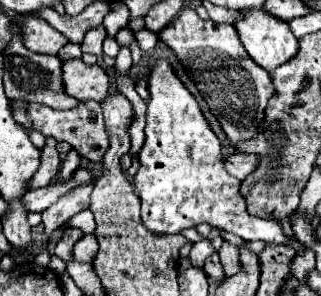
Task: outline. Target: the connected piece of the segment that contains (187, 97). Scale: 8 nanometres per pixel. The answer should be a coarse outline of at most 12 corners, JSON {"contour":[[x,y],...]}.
{"contour":[[149,72],[133,178],[157,236],[209,224],[291,244],[247,212],[195,96]]}

